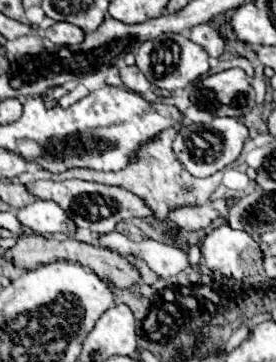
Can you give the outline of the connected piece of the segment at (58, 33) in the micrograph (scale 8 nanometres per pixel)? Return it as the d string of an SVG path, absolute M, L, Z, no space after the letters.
M55 22L51 28L45 30L45 36L59 46L71 46L71 44L79 44L83 40L83 30L77 28L75 24L69 22Z

